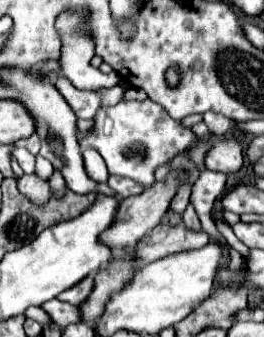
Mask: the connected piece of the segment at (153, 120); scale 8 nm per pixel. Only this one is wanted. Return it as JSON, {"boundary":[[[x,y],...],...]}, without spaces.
{"boundary":[[[145,99],[99,109],[95,115],[95,129],[87,131],[79,143],[83,147],[97,149],[103,155],[111,175],[129,177],[143,189],[149,189],[155,183],[155,169],[169,163],[177,155],[187,155],[197,141],[199,137],[191,131],[191,127],[171,119],[161,105]]]}

